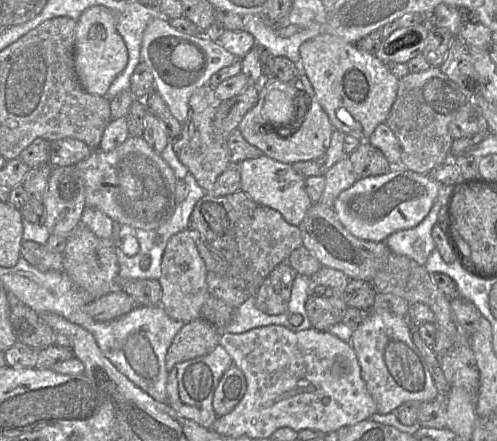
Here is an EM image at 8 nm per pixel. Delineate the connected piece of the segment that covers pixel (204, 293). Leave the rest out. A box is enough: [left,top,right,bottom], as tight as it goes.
[158,229,209,323]

